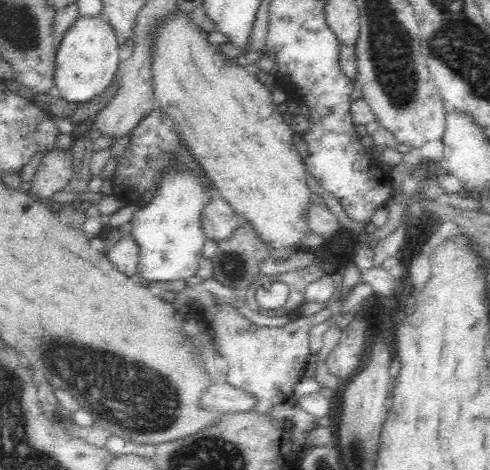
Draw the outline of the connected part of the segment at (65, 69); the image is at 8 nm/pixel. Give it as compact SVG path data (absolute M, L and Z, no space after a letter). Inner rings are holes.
M79 16L64 34L55 54L55 86L57 96L66 102L89 102L104 93L117 77L119 62L124 56L114 29L100 17Z

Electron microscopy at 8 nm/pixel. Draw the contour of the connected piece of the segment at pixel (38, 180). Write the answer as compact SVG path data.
M54 148L41 159L31 180L31 194L40 200L50 202L72 178L72 150Z

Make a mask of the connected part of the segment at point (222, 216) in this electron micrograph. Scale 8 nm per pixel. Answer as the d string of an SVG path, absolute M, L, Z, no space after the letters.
M220 197L213 198L204 206L202 214L200 214L200 221L202 221L205 239L218 243L230 238L241 219L232 210L232 207Z

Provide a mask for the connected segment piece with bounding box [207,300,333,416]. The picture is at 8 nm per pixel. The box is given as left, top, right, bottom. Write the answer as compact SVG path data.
M216 300L211 307L207 328L211 329L213 335L213 345L218 354L222 355L228 362L226 383L251 394L255 398L253 406L254 412L259 412L266 416L273 406L286 402L294 390L294 386L303 378L306 373L306 360L310 356L310 328L315 324L320 324L331 318L333 312L330 308L324 308L316 312L313 316L300 316L300 318L290 319L289 322L280 327L258 326L238 313L236 308L221 303Z

